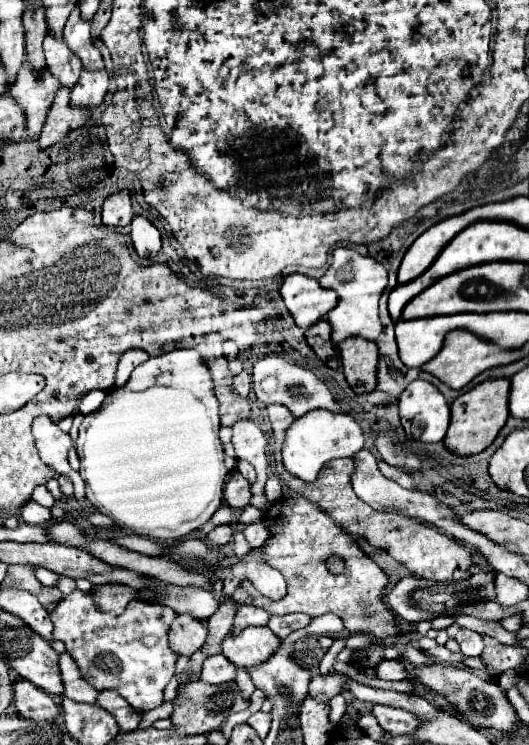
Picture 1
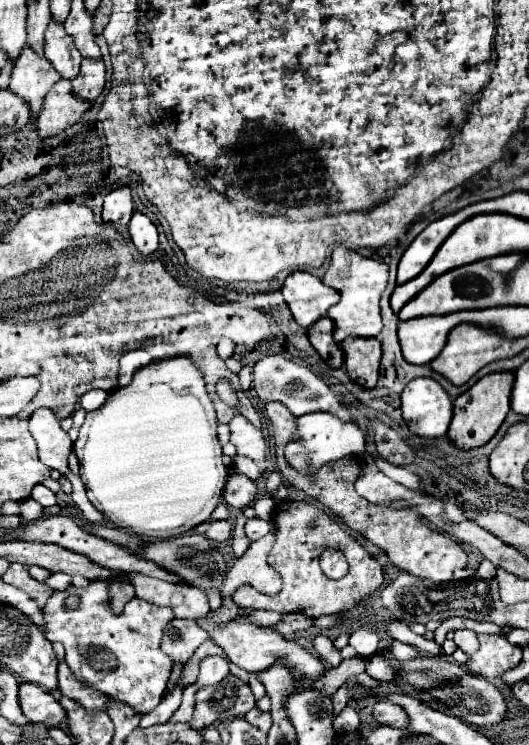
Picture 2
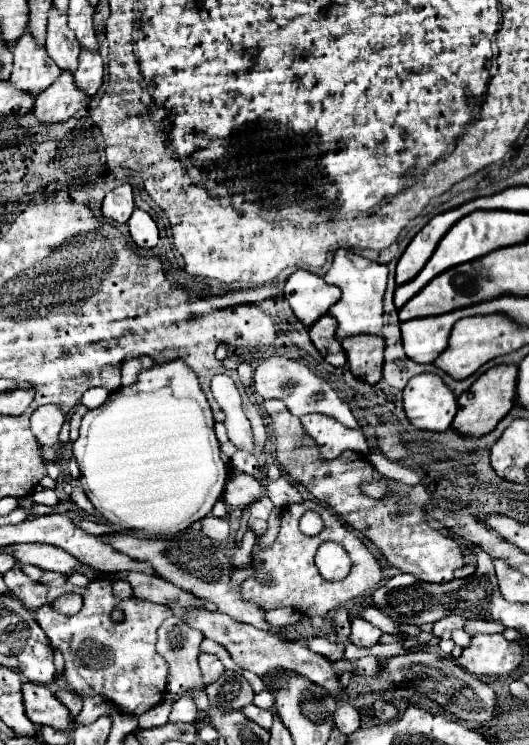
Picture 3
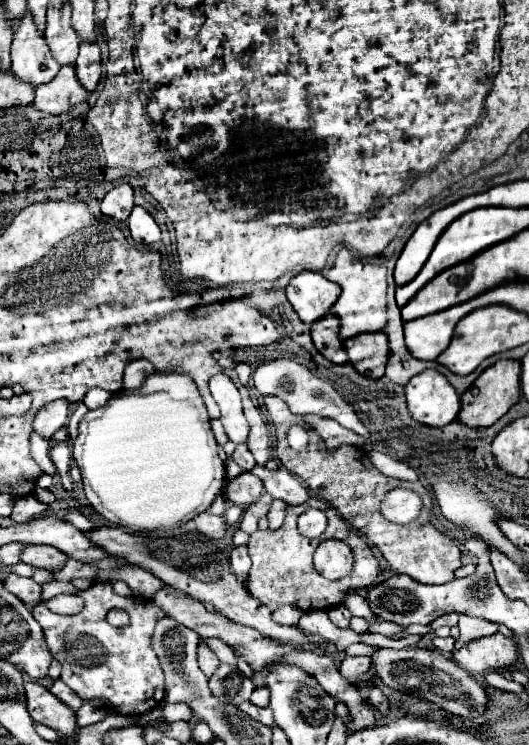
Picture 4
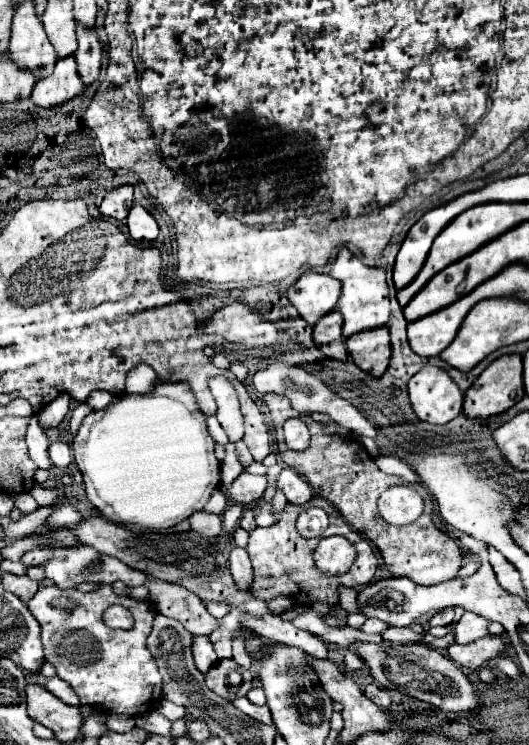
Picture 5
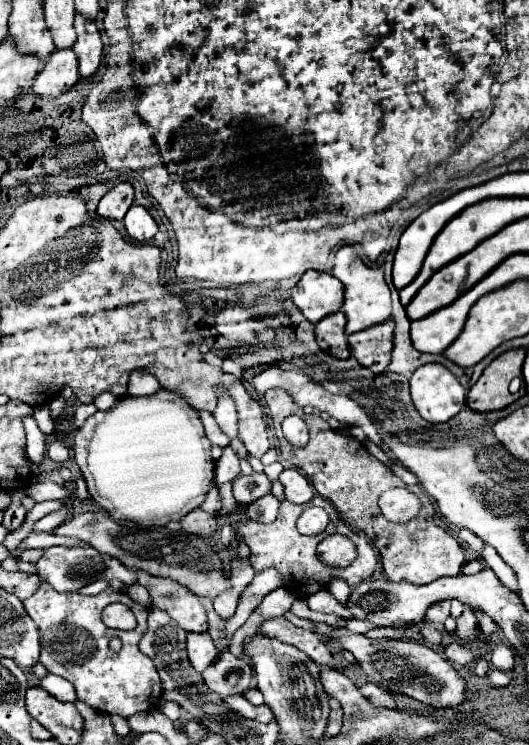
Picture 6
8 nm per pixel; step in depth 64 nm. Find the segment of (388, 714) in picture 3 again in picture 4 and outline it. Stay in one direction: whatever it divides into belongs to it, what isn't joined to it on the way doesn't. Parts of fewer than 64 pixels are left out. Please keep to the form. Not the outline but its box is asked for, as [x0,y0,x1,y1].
[370,686,388,712]

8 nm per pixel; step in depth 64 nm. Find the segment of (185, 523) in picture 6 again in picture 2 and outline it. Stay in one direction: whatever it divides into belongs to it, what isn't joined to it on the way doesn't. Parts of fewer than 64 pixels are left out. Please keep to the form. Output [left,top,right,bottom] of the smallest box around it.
[206,520,232,542]

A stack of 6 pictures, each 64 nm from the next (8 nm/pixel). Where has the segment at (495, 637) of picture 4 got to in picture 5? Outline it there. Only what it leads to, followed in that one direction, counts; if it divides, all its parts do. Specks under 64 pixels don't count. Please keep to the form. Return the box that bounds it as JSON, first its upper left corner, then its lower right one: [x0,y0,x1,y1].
[448,635,504,670]

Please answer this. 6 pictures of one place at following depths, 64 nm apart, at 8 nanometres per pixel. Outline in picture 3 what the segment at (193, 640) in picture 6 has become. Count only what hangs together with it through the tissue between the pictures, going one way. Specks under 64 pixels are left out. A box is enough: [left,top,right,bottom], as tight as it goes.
[200,652,224,684]

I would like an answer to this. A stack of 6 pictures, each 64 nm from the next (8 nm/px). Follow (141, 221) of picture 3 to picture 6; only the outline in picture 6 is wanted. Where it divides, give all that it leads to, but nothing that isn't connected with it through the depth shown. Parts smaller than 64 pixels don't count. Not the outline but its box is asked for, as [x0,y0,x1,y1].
[124,206,158,242]

